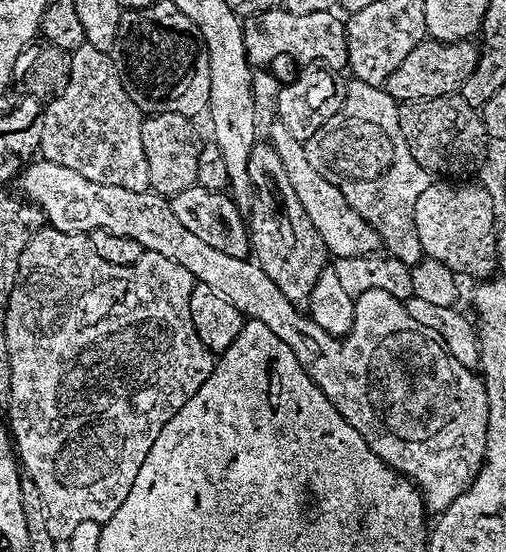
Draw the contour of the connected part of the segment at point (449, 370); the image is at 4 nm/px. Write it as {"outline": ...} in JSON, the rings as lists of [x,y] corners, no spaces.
{"outline":[[[45,160],[31,161],[17,175],[17,182],[19,188],[22,189],[21,197],[33,203],[41,211],[43,219],[53,229],[60,232],[68,232],[69,234],[86,234],[92,230],[103,230],[116,236],[128,236],[128,240],[136,240],[136,244],[140,244],[143,251],[159,254],[160,256],[168,256],[168,260],[188,268],[188,272],[195,280],[208,284],[208,288],[212,288],[217,294],[224,296],[224,300],[228,300],[237,310],[242,311],[247,319],[267,326],[281,342],[288,344],[288,348],[296,356],[299,364],[302,365],[304,373],[318,385],[320,392],[324,392],[324,396],[333,404],[336,412],[340,412],[340,416],[344,416],[344,420],[348,420],[348,424],[352,424],[352,428],[356,428],[356,432],[360,432],[360,436],[368,444],[368,448],[372,448],[372,452],[376,452],[376,456],[380,456],[380,460],[384,460],[384,464],[388,464],[402,477],[409,478],[418,487],[418,491],[422,494],[422,504],[431,515],[437,516],[446,511],[448,504],[452,504],[452,500],[456,500],[456,496],[463,494],[472,484],[472,480],[478,474],[478,469],[482,466],[482,459],[486,452],[486,425],[488,424],[486,383],[471,367],[460,364],[460,360],[453,358],[448,352],[448,348],[438,339],[436,332],[424,328],[424,324],[416,324],[416,320],[412,320],[412,316],[406,314],[404,302],[397,299],[396,296],[392,296],[384,290],[374,290],[364,292],[362,295],[355,297],[352,328],[342,338],[334,338],[328,332],[324,332],[324,328],[320,328],[320,324],[316,324],[305,313],[298,314],[297,310],[299,309],[293,303],[287,301],[284,294],[276,288],[276,284],[272,284],[272,280],[268,280],[268,276],[259,268],[257,262],[247,260],[246,258],[237,258],[236,256],[224,256],[224,252],[216,252],[216,248],[211,248],[210,245],[204,244],[204,240],[199,240],[197,236],[192,236],[192,232],[188,232],[188,228],[184,228],[180,224],[180,220],[176,220],[176,216],[172,216],[172,212],[164,205],[163,199],[153,192],[116,188],[108,184],[96,184],[92,180],[88,180],[60,164]]]}

